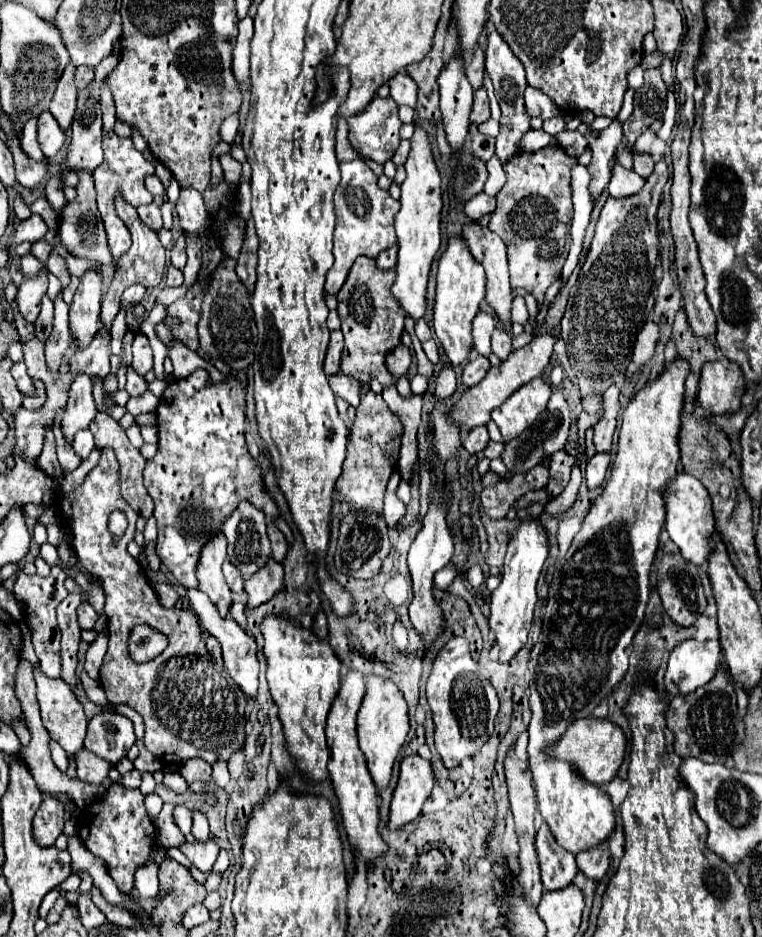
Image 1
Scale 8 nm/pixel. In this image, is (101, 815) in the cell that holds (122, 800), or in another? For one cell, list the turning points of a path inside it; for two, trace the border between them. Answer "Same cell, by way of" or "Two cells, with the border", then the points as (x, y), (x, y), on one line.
Same cell, by way of (107, 802)

